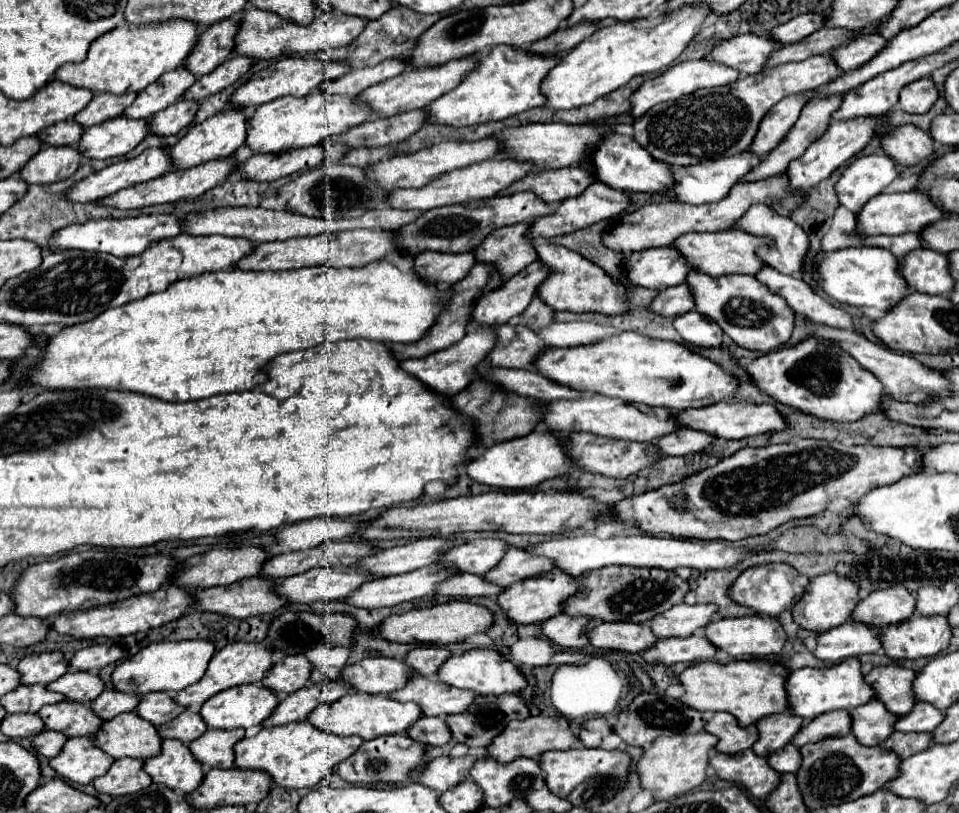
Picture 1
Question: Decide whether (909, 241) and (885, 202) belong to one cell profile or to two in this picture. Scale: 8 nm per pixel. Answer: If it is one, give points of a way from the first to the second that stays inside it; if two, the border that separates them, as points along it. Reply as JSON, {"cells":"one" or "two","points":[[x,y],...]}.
{"cells":"two","points":[[860,239],[873,236],[896,236],[902,235],[902,233],[909,232],[919,234]]}

